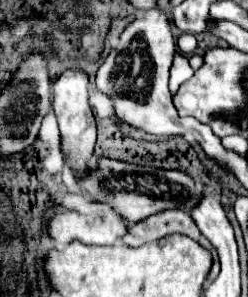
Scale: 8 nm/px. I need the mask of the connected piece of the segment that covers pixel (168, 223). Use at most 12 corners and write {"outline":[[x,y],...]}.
{"outline":[[167,210],[139,222],[125,244],[141,246],[169,234],[185,234],[207,246],[191,214]]}

